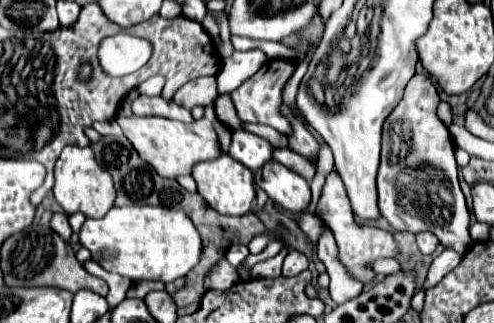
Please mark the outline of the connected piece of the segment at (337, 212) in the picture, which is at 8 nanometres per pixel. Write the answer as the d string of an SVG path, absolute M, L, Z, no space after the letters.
M332 171L326 179L326 185L322 189L322 197L318 201L318 209L316 213L320 215L320 219L332 229L334 237L336 237L336 245L338 245L338 259L342 261L342 265L348 269L348 273L352 277L356 277L358 281L362 281L364 285L374 283L376 273L372 269L372 261L380 259L380 257L396 257L400 253L398 243L394 239L394 235L390 231L378 229L378 227L368 227L368 225L360 225L354 219L354 213L350 209L350 199L346 197L346 189L342 185L342 179L338 177L336 171Z

